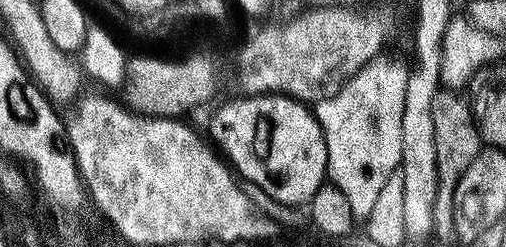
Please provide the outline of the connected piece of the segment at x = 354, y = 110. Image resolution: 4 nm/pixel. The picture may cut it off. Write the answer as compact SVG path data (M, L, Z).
M385 58L372 59L343 84L335 97L327 97L315 107L327 145L328 182L343 189L357 221L367 220L387 177L401 165L403 97L409 67L406 60Z

